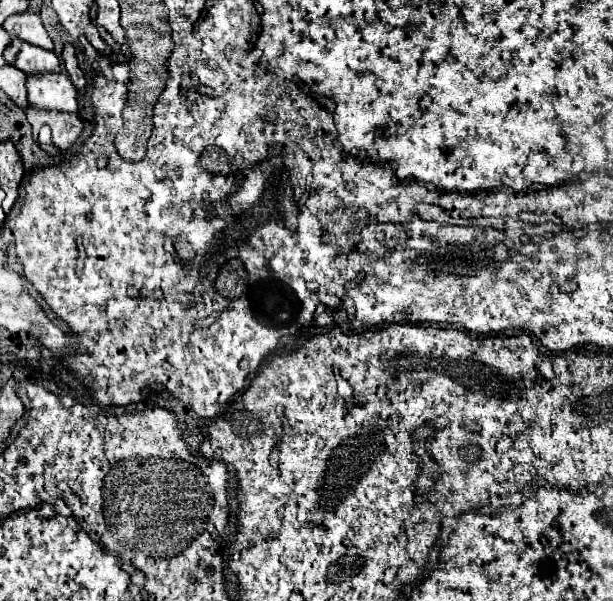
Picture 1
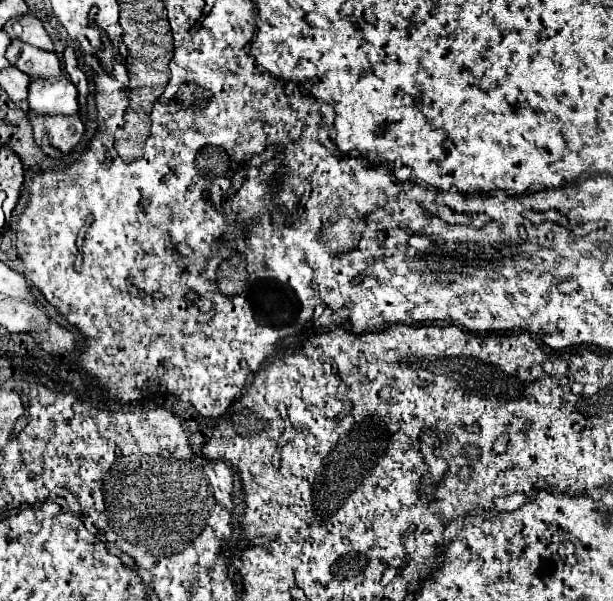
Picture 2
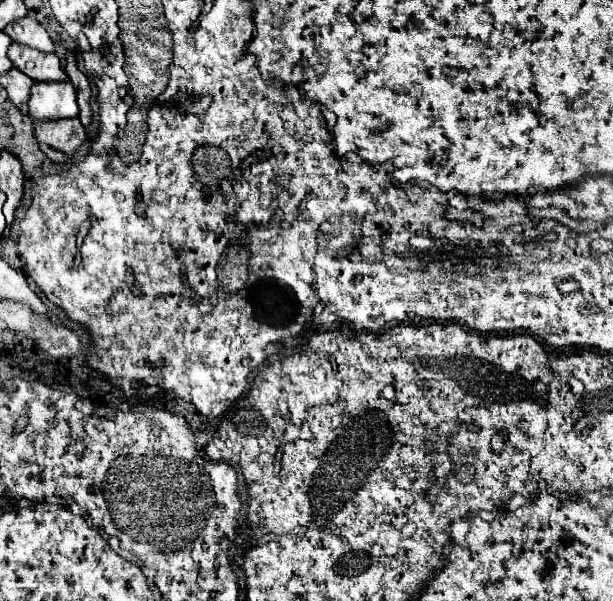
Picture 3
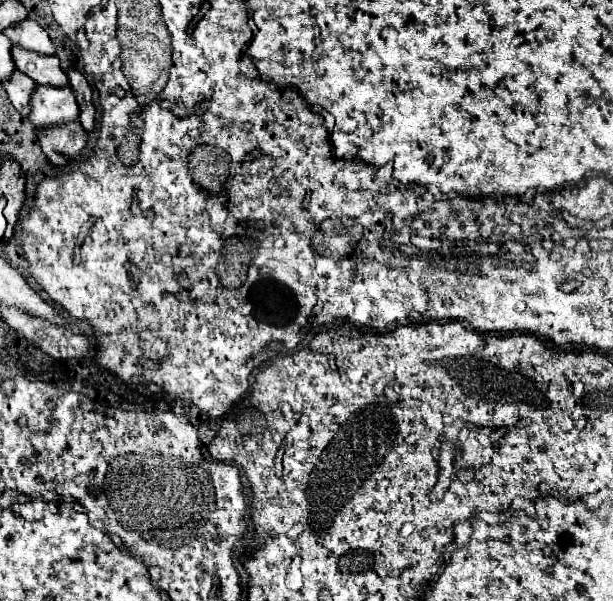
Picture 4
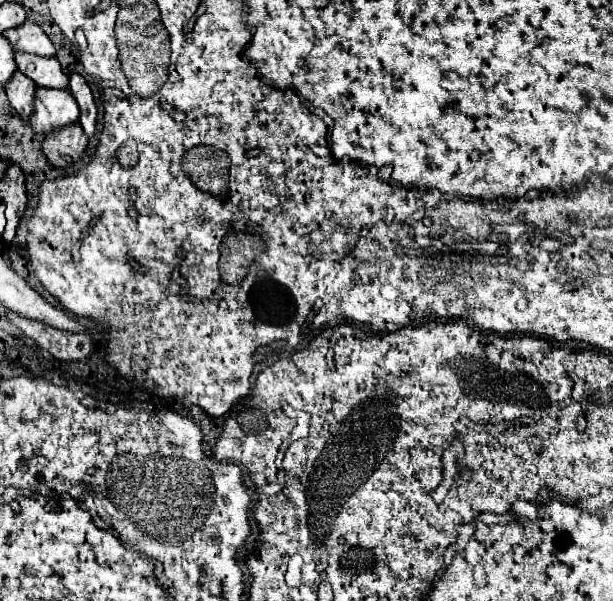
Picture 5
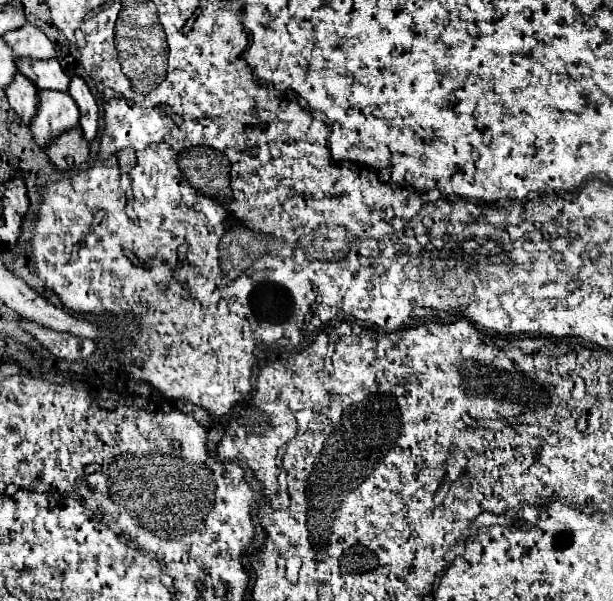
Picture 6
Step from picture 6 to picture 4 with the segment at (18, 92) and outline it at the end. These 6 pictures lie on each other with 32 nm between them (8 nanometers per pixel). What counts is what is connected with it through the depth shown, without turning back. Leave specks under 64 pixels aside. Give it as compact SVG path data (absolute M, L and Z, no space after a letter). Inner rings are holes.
M14 70L10 74L10 78L2 80L2 84L4 84L14 108L26 118L30 114L30 96L32 96L32 90L36 84L28 76L24 76L20 70Z

